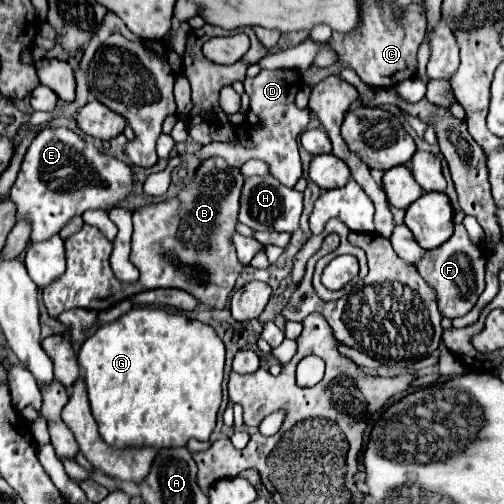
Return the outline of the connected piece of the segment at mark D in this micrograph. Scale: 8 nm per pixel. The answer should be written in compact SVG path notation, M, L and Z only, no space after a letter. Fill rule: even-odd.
M279 68L279 70L261 70L255 78L247 78L245 92L249 94L250 108L247 112L247 128L249 128L249 140L251 148L245 148L241 142L209 142L201 148L199 156L201 160L219 156L229 166L241 168L243 162L249 158L259 158L267 162L271 172L281 180L285 186L295 186L295 182L301 178L301 158L299 158L299 134L309 124L309 108L299 108L293 100L301 88L301 74L299 70Z

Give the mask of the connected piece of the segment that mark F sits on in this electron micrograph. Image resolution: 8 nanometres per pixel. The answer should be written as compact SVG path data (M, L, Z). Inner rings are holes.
M457 224L453 236L445 244L441 244L441 248L429 250L429 256L425 256L421 264L417 264L417 270L423 276L423 280L435 290L437 306L443 316L465 316L475 306L479 294L485 288L485 258L487 256L483 254L483 250L471 244L463 224Z

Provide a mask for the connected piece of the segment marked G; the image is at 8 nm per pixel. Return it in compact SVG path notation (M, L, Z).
M133 308L87 338L77 358L79 370L83 370L91 412L97 420L99 434L109 446L177 448L187 446L189 438L209 440L221 404L225 366L225 346L211 326L161 308Z

